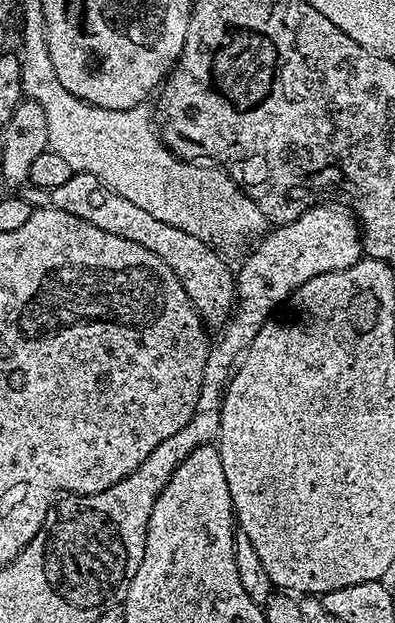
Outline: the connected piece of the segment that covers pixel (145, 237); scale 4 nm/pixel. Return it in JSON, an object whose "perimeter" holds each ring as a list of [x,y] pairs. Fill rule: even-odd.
{"perimeter":[[[77,171],[70,177],[70,181],[54,189],[25,186],[22,197],[34,209],[38,207],[62,209],[62,213],[82,217],[82,221],[90,221],[90,225],[103,229],[105,233],[114,233],[114,237],[123,237],[126,241],[132,241],[162,257],[162,261],[170,269],[174,269],[175,275],[182,282],[187,296],[190,297],[191,304],[207,326],[223,326],[235,310],[235,274],[215,248],[200,238],[194,237],[193,234],[185,233],[182,229],[177,229],[174,225],[168,225],[166,221],[151,216],[146,209],[140,209],[138,205],[131,204],[126,197],[114,193],[114,189],[110,189],[98,177],[85,171]]]}

